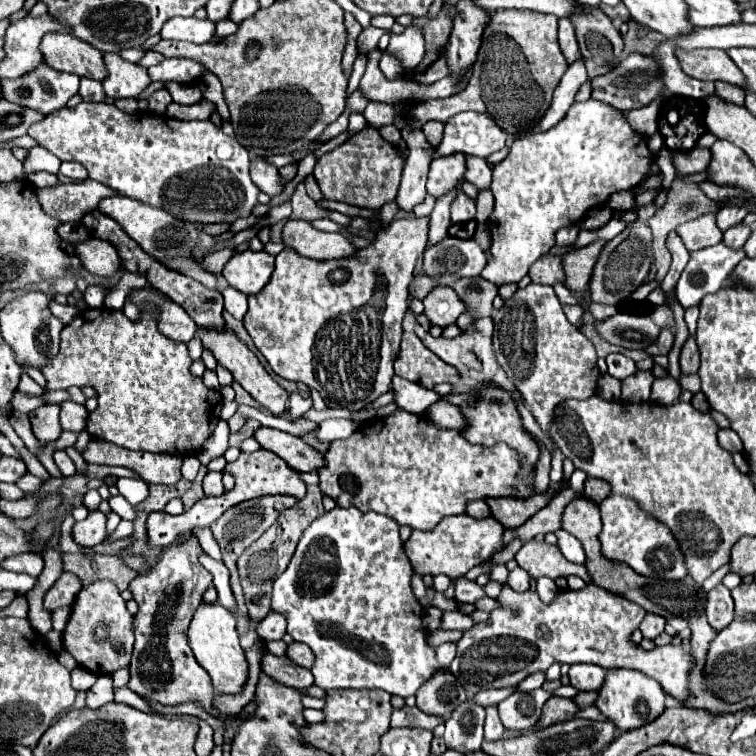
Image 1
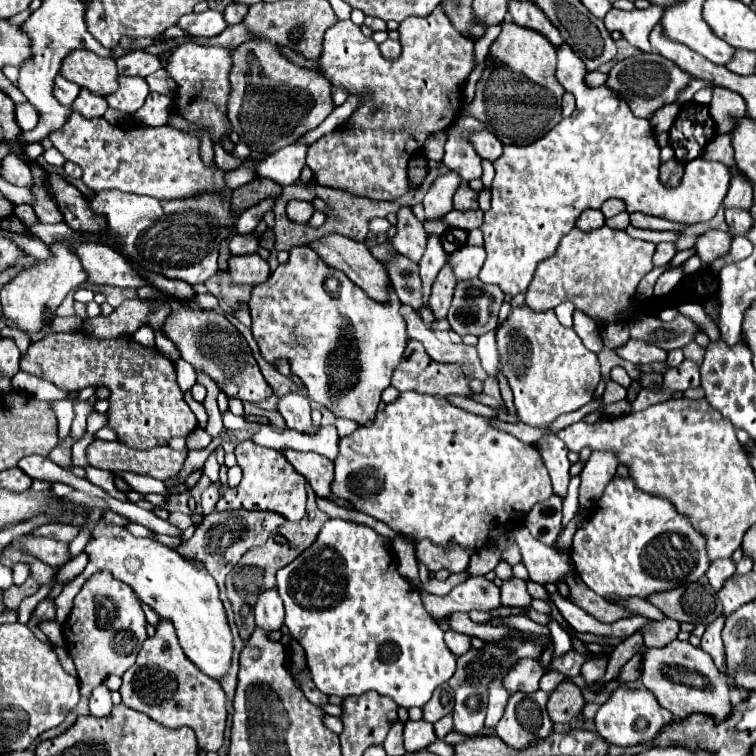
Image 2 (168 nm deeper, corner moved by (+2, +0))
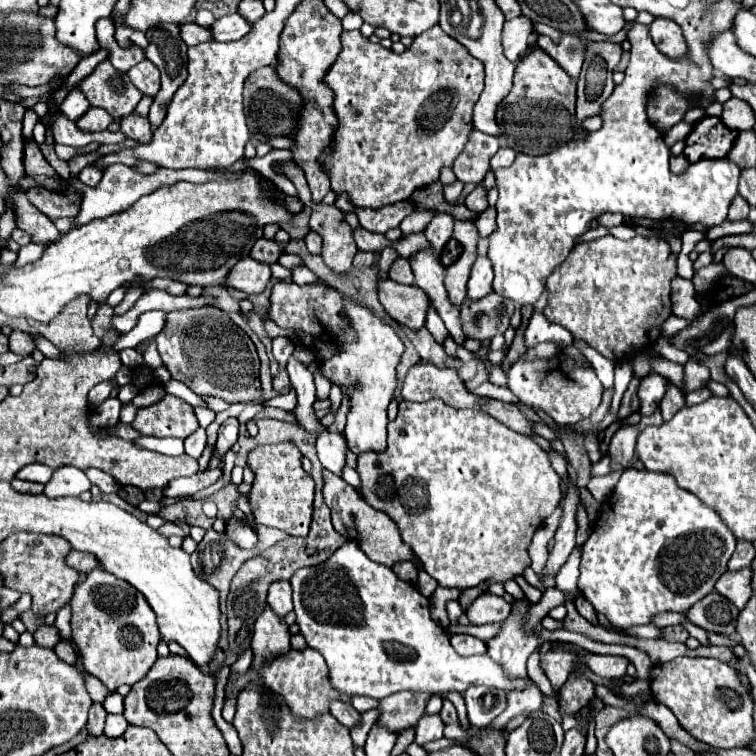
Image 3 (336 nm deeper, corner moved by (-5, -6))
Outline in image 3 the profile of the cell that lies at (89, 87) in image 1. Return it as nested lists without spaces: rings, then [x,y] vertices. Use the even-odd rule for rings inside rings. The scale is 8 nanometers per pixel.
[[[89,108],[79,120],[77,126],[85,132],[97,132],[97,130],[105,130],[109,124],[113,122],[111,114],[107,114],[107,110],[101,108]]]

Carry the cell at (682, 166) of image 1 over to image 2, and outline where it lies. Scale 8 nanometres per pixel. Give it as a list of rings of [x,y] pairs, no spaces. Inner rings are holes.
[[[720,134],[716,136],[704,150],[702,158],[706,160],[716,160],[716,162],[722,162],[730,168],[736,168],[736,162],[734,162],[734,148],[732,148],[732,134]]]

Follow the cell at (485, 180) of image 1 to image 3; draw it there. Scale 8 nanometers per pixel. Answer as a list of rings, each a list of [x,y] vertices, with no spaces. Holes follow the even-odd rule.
[[[473,130],[469,134],[467,146],[453,162],[453,172],[461,182],[481,184],[485,174],[489,172],[489,160],[499,150],[499,136],[483,134]]]

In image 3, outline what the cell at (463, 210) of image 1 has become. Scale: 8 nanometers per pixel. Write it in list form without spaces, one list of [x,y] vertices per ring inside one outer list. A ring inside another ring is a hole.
[[[477,186],[471,194],[465,198],[465,206],[477,214],[481,214],[489,204],[487,204],[487,190],[483,186]]]

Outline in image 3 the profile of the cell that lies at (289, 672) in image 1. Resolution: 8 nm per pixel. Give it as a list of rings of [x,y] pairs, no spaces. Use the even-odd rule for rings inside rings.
[[[331,700],[329,704],[329,712],[347,728],[351,728],[355,722],[359,722],[359,712],[347,704],[347,702],[341,702],[341,700]]]

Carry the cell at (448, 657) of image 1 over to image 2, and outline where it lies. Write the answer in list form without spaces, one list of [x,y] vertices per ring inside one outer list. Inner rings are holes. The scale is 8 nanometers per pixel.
[[[448,630],[448,632],[446,632],[446,646],[450,648],[452,654],[462,656],[464,652],[470,650],[470,638],[468,638],[466,634],[460,634],[460,632],[454,632],[454,630]]]

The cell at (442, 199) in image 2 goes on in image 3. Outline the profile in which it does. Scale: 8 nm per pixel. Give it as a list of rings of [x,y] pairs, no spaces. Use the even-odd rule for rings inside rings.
[[[435,212],[433,220],[425,228],[425,236],[435,250],[443,250],[443,246],[449,242],[451,232],[453,232],[453,224],[455,224],[455,218],[451,214]]]

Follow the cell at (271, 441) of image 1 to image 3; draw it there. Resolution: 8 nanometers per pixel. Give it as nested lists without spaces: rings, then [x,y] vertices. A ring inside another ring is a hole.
[[[323,468],[323,482],[325,482],[323,484],[323,498],[333,514],[333,526],[339,534],[343,534],[347,538],[355,538],[355,542],[359,542],[361,550],[371,560],[383,562],[387,566],[393,566],[399,560],[413,560],[415,558],[413,550],[401,540],[395,522],[391,522],[391,518],[385,512],[379,512],[379,510],[371,508],[367,502],[363,502],[363,498],[359,498],[359,494],[353,490],[353,486],[349,486],[341,476],[335,476],[331,470]]]

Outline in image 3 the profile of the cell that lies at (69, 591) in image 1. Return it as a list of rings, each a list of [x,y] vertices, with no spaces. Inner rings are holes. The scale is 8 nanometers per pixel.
[[[41,624],[33,636],[35,636],[35,644],[45,646],[45,648],[53,648],[55,642],[59,642],[61,638],[57,626],[49,626],[49,624]]]

